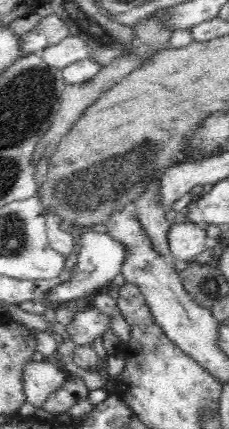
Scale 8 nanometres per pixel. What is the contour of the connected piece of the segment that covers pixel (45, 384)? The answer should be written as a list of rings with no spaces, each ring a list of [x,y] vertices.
[[[27,361],[22,369],[26,401],[39,409],[53,392],[65,385],[68,376],[48,361]]]

